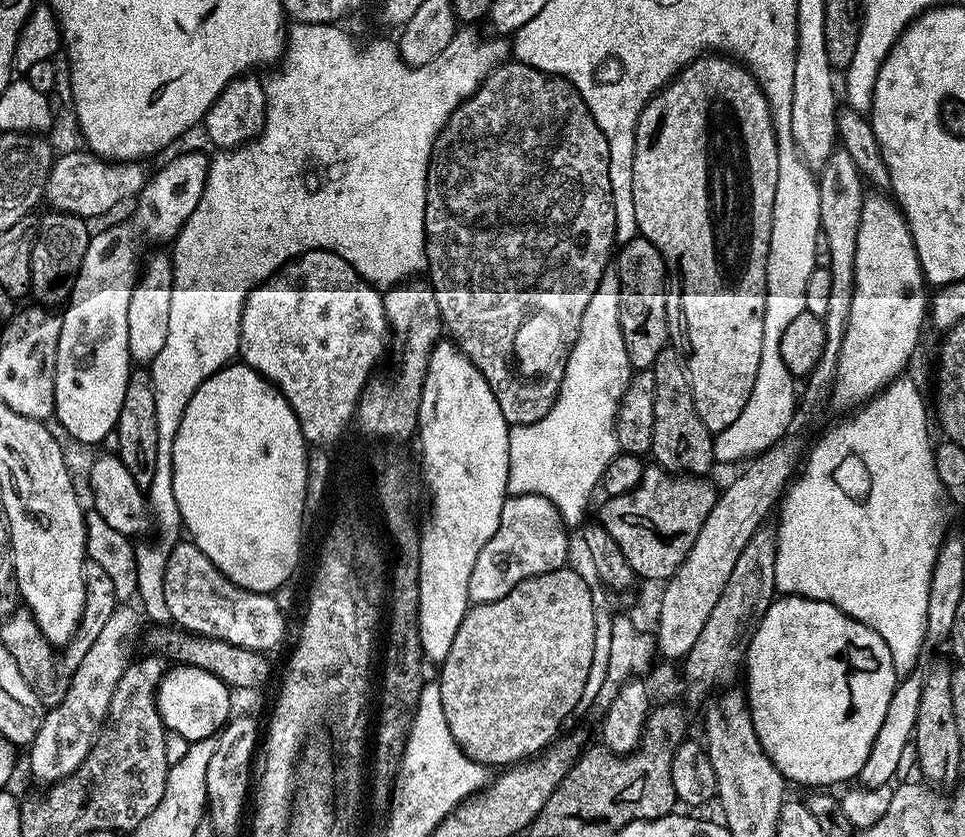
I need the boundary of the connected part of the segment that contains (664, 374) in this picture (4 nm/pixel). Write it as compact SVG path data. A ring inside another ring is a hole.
M669 346L658 354L652 363L654 374L654 438L651 459L666 472L686 476L703 477L714 465L712 454L713 433L698 418L694 406L692 383L688 373L688 359L680 353L679 347Z

